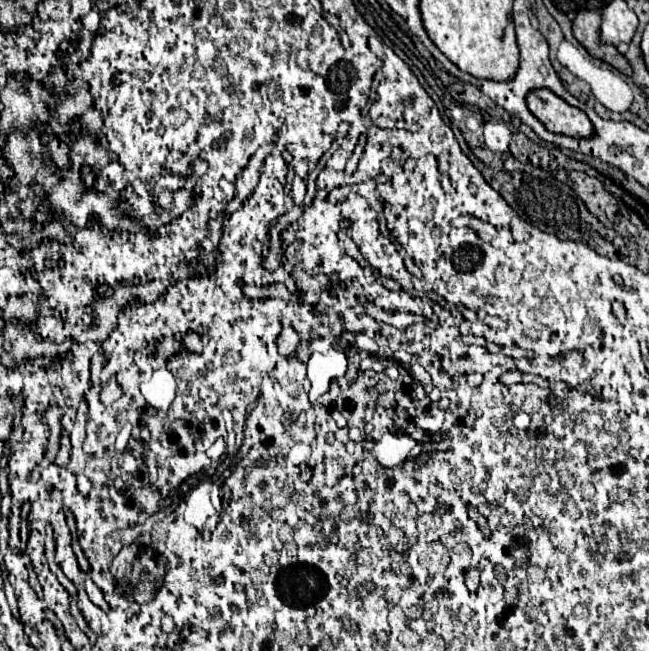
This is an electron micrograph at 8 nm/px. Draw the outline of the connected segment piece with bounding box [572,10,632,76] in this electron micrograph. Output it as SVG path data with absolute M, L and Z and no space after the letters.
M581 10L576 15L576 20L572 24L572 32L574 38L588 50L590 56L600 58L604 62L608 62L610 66L614 66L620 74L630 76L632 68L628 64L628 60L616 50L616 46L606 46L600 40L600 12L594 10Z

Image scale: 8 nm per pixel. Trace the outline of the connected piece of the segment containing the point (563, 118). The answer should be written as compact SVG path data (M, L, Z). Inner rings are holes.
M538 88L528 92L526 104L530 112L550 130L566 136L590 136L592 134L592 124L588 116L564 102L560 96L554 92L548 92L548 88Z

